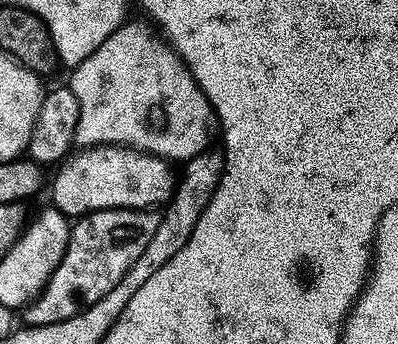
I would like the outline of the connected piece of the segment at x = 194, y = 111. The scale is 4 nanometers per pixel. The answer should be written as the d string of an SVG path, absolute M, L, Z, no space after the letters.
M148 23L145 24L122 24L99 50L95 50L95 54L72 69L70 76L73 77L67 80L67 87L79 102L76 143L81 146L119 144L122 148L138 148L140 152L149 152L170 162L184 162L210 147L209 135L215 129L215 113L177 50L163 42Z

